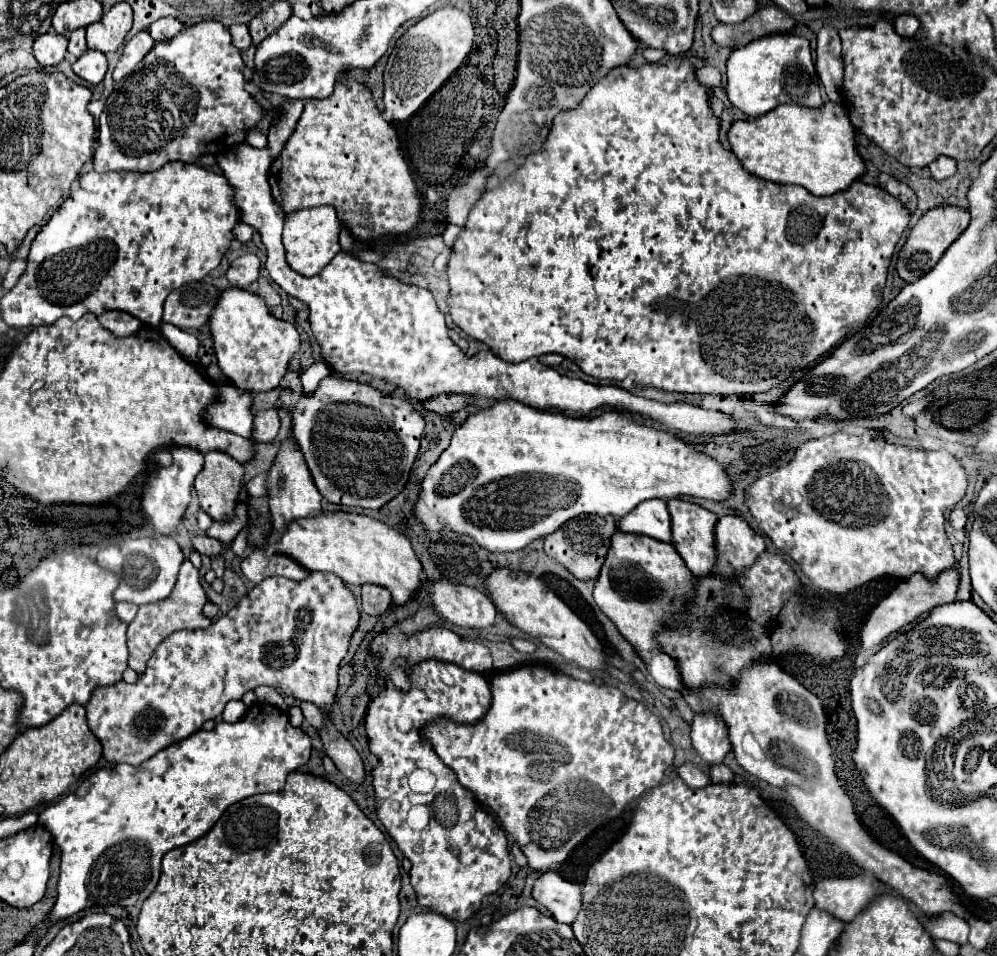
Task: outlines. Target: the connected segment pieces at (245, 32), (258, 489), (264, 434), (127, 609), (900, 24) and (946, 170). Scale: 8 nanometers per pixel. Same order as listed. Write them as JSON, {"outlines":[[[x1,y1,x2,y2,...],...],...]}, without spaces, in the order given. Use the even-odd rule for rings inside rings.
{"outlines":[[[233,24,233,26,229,28,229,32,231,32,231,36,233,36,233,44,235,44,235,48,239,48,241,52,247,50,247,48,251,46,249,28,247,28,245,24]],[[267,472,251,478,251,480,245,484,245,490,247,490,249,496,267,496,267,492,265,492,265,490,267,490,267,488,265,488,265,474,267,474]],[[275,408,259,410,253,420,253,434,255,442,271,442,279,432,279,416]],[[117,602,117,614,121,616,123,622,129,624,135,618,135,614,137,614,137,606,131,604,131,602]],[[902,15,895,20,895,29,899,35,909,38,920,29,920,22,914,16]],[[939,156,937,160,933,160,933,162,929,164,929,170,931,170,931,176,933,176,935,180,945,180,945,178,949,178,949,176,955,174,957,162,955,162,953,158]]]}

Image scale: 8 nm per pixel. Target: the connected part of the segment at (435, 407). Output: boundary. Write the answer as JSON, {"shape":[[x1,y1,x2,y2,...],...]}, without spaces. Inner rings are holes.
{"shape":[[439,394,421,402,421,406,439,416,449,416,467,406,467,396,463,394]]}

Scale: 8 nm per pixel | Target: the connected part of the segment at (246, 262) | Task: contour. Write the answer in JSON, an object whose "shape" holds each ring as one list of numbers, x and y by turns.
{"shape":[[243,254,231,262,225,276,231,286,247,288,249,284,253,284,259,278,259,268,261,268,261,262,255,254]]}

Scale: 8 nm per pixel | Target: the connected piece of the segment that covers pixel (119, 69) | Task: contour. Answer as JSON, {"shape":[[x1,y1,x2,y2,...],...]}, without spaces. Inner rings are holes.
{"shape":[[141,30,137,32,123,48,123,54,121,54,121,60,117,62,115,70,113,70,113,80,119,82,123,76,131,74,133,68,139,64,139,60,143,60,143,56,153,48,155,40,151,38,151,34,147,30]]}

